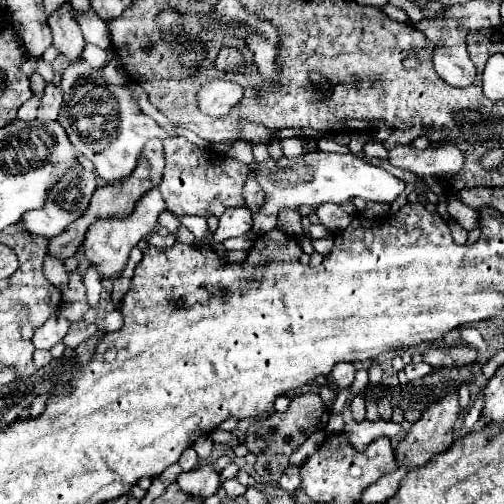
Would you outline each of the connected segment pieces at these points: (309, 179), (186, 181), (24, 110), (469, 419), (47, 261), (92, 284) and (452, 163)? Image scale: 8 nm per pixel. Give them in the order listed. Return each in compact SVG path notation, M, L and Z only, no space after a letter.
M315 151L293 159L287 157L269 159L267 163L253 165L253 169L257 171L257 179L267 195L261 211L253 215L255 235L267 233L277 225L277 211L281 207L297 209L301 205L307 205L311 209L317 209L321 203L345 203L355 197L365 201L377 201L377 203L393 203L405 189L405 183L401 179L381 169L379 165L373 165L367 159L355 157L353 153Z
M169 137L165 147L165 173L161 181L161 193L167 209L181 215L215 215L227 207L245 207L243 185L249 175L249 167L229 155L217 155L211 149L201 149L189 143L185 137Z
M34 95L31 99L25 102L18 110L17 118L24 121L36 119L37 111L41 103L42 95Z
M481 392L464 419L464 426L468 431L473 430L475 423L480 418L483 409L483 403L484 403L484 394L483 392Z
M48 254L44 257L43 274L55 286L68 283L68 274L63 262Z
M89 265L85 271L83 271L83 283L87 287L87 301L91 307L97 307L99 305L99 295L101 295L101 277L97 273L97 267L95 265Z
M431 143L427 149L415 149L413 145L397 145L389 151L389 161L395 167L413 171L423 177L455 175L465 163L465 153L451 143Z

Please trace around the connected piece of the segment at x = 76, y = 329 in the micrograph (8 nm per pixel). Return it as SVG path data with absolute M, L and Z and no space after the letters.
M77 321L77 323L71 323L71 329L69 329L69 333L65 335L63 343L73 349L73 347L81 345L83 341L91 339L95 333L97 333L97 327L95 327L95 325L89 325L89 323L85 323L85 321Z

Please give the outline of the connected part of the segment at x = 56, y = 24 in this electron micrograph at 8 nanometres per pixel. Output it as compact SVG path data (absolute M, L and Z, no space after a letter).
M63 3L61 9L47 15L47 25L53 31L53 45L69 59L75 61L81 57L81 51L85 47L85 39L81 33L81 27L77 19L71 13L71 5Z

